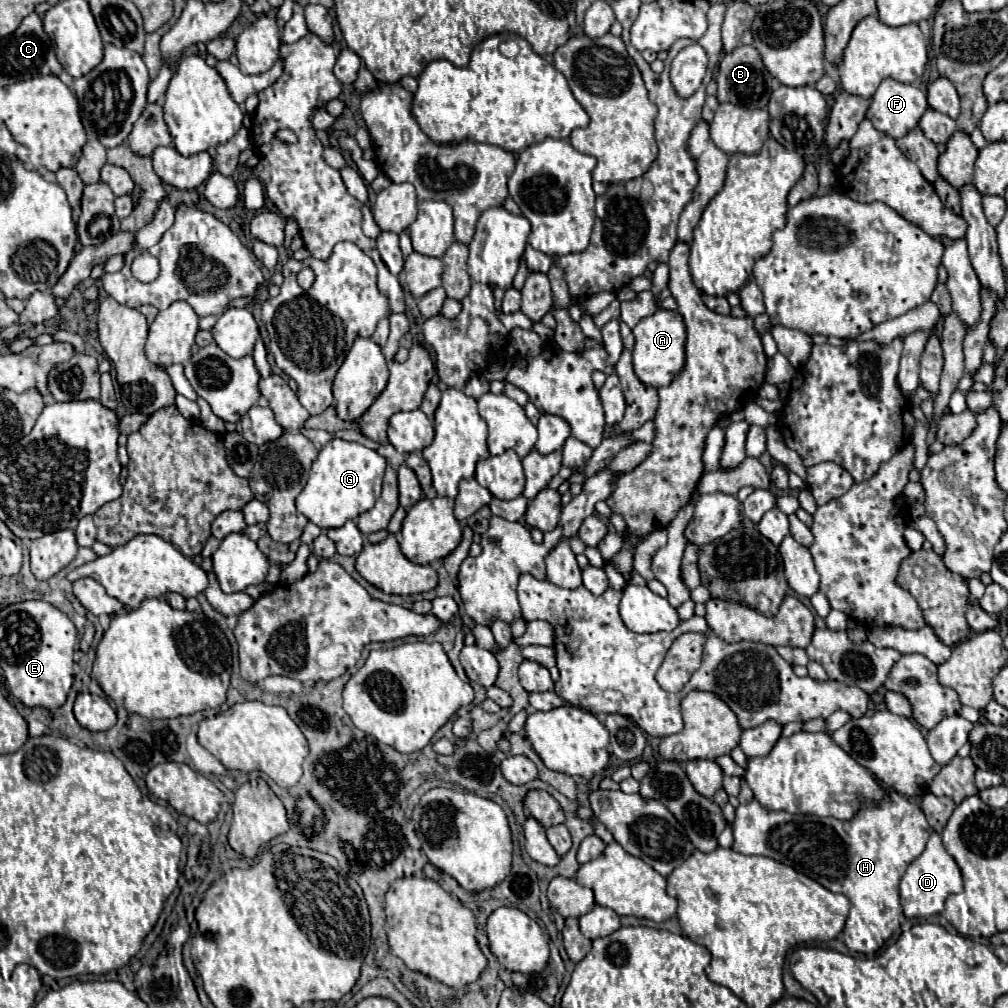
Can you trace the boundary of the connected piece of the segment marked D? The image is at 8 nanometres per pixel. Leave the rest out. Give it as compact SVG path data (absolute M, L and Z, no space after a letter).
M932 832L926 850L908 866L900 880L900 904L908 918L926 918L940 914L944 910L944 900L954 892L962 892L960 868L956 860L946 852L940 836Z

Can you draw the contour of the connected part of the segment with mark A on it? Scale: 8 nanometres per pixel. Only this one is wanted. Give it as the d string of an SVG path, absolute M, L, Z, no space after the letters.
M656 310L652 316L642 318L636 328L632 330L636 338L634 346L634 372L640 378L640 382L660 388L668 386L672 378L682 370L684 366L684 342L686 342L686 330L684 330L684 320L678 312L670 310Z

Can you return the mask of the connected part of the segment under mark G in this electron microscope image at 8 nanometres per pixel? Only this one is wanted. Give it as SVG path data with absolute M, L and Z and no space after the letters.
M332 438L312 464L310 478L296 498L296 508L322 530L340 528L348 520L356 520L362 512L374 508L376 500L380 498L384 470L386 460L376 450L370 450L358 442Z

